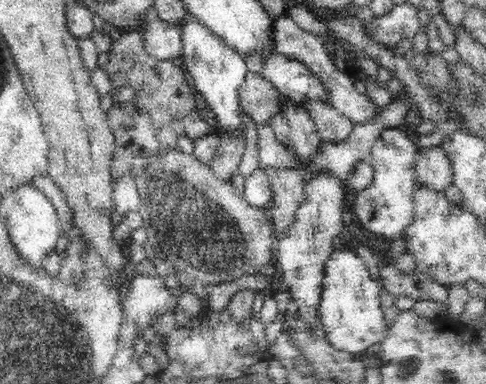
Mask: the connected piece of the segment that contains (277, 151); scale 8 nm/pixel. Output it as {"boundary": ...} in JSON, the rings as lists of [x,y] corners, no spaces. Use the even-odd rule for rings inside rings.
{"boundary":[[[270,124],[256,127],[258,140],[256,145],[261,153],[260,168],[265,171],[268,166],[275,168],[299,168],[293,155],[283,153],[283,145],[277,139],[275,130]]]}

